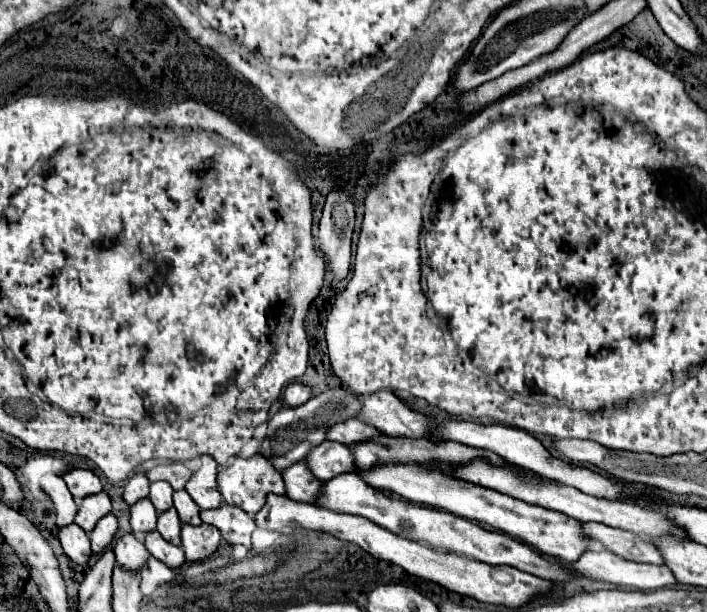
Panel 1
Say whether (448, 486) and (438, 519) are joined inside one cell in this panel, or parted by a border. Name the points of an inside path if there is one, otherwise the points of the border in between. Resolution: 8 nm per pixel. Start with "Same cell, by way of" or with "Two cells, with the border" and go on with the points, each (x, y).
Two cells, with the border (393, 493), (410, 502), (444, 509), (446, 512), (451, 512), (456, 516), (473, 521)

